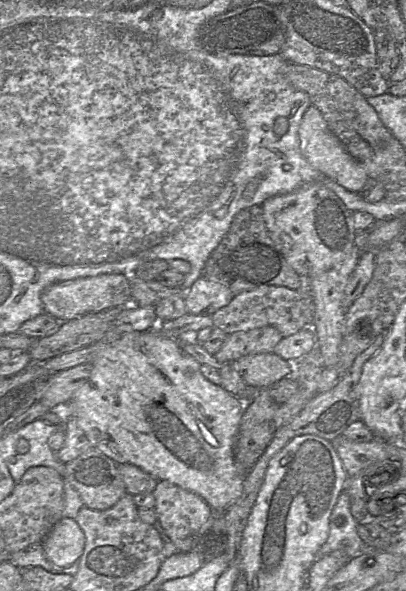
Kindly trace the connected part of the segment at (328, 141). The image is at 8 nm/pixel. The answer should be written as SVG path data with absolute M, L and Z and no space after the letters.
M314 105L305 111L299 126L299 147L306 161L327 178L351 192L360 192L368 180L366 170L345 149L329 130L321 112Z

